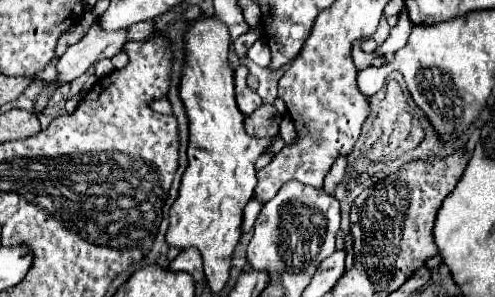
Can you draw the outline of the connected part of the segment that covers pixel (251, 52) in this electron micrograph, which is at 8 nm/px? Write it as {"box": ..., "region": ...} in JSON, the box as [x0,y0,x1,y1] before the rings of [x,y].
{"box":[246,41,270,67],"region":[[[256,41],[256,43],[248,49],[246,57],[252,59],[252,61],[254,61],[256,65],[260,65],[260,67],[268,67],[268,63],[270,63],[270,49],[268,49],[266,41]]]}

